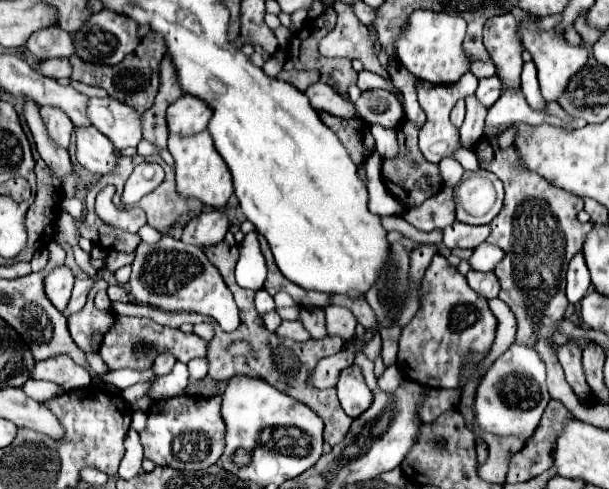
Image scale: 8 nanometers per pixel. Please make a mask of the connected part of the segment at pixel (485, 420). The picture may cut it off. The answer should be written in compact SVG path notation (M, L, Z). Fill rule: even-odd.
M513 343L479 381L473 411L481 431L494 435L523 435L523 439L529 439L551 399L545 377L547 371L539 353L533 347Z

